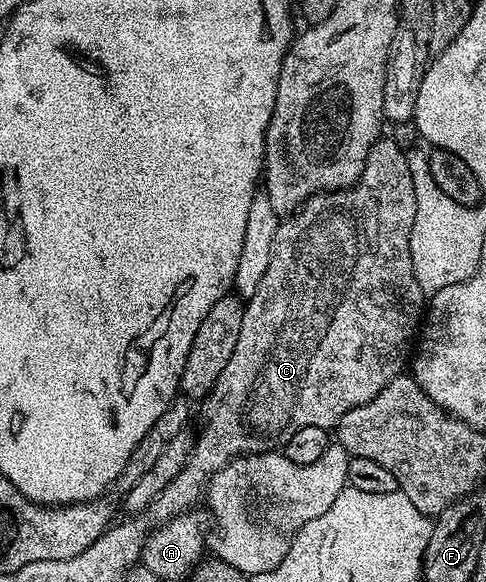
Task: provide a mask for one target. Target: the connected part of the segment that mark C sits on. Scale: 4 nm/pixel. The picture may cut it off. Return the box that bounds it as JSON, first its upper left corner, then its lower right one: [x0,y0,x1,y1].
[147,136,427,524]

